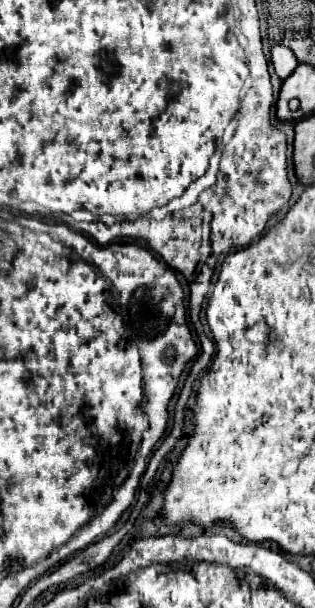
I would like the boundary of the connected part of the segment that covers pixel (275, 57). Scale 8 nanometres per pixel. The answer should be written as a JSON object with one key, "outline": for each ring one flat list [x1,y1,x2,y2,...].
{"outline":[[274,46,272,48,272,66,274,66,278,78,286,80,296,70,298,62,296,62,294,52,290,52,290,48,286,48,286,46]]}

